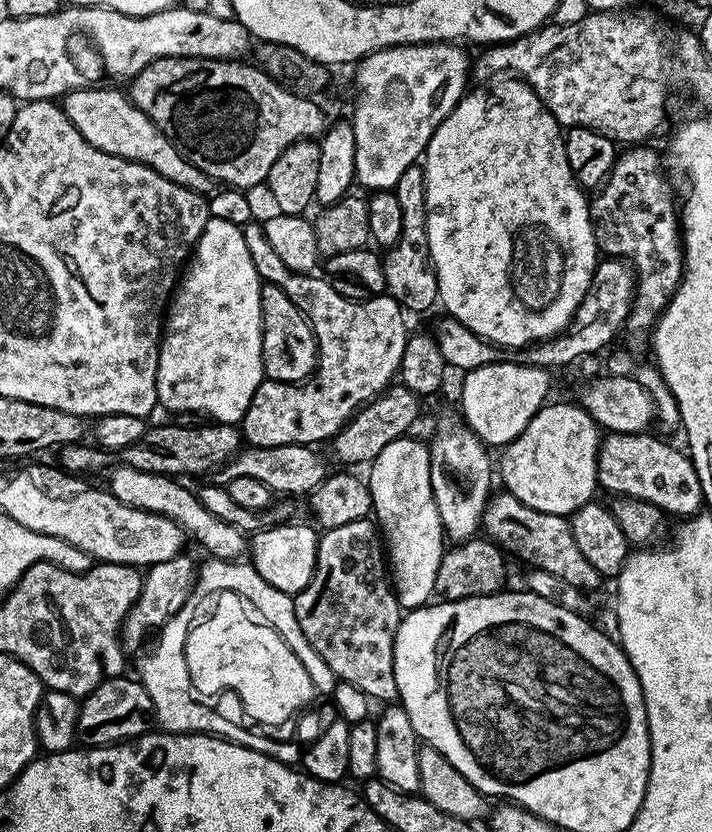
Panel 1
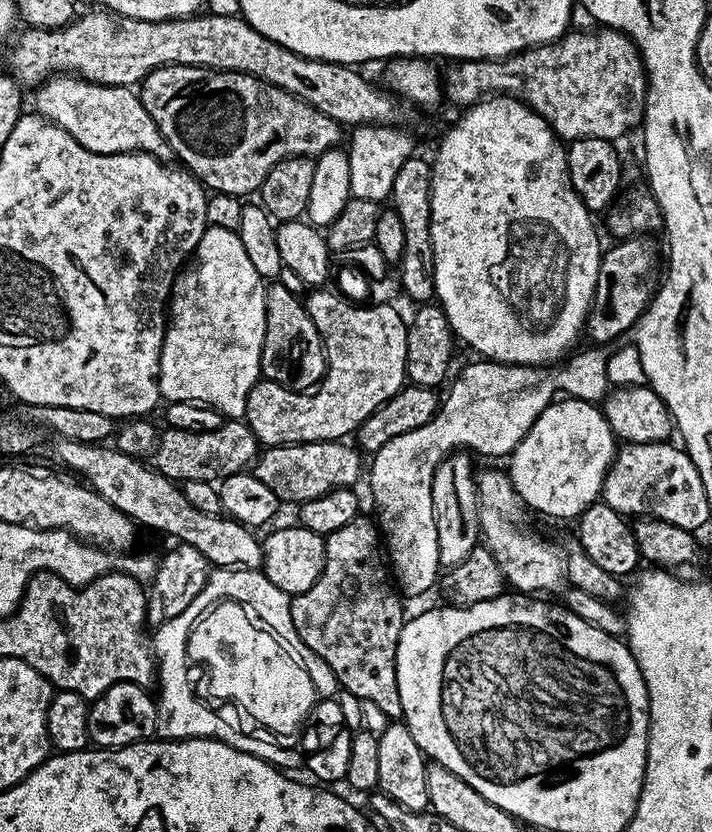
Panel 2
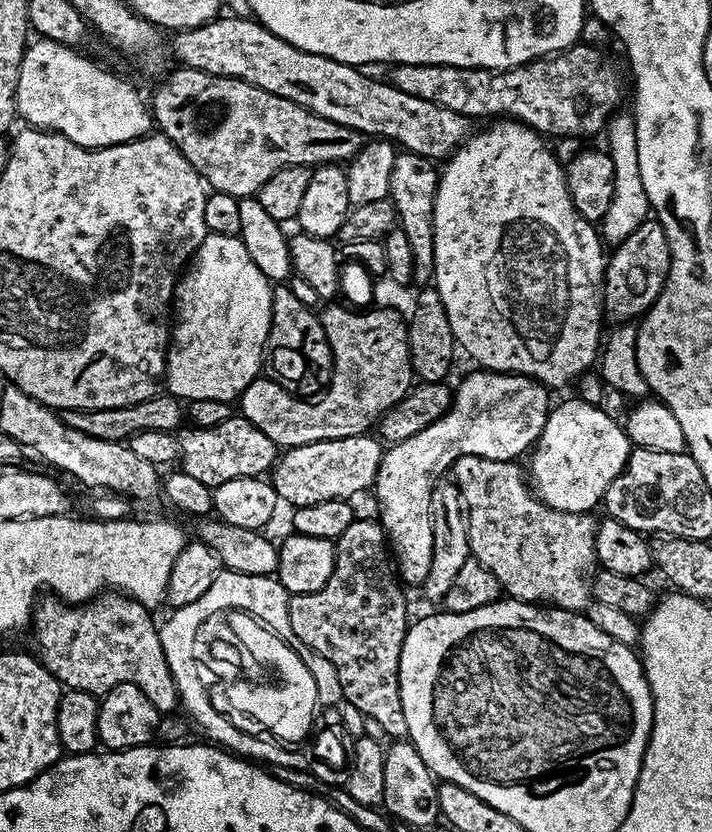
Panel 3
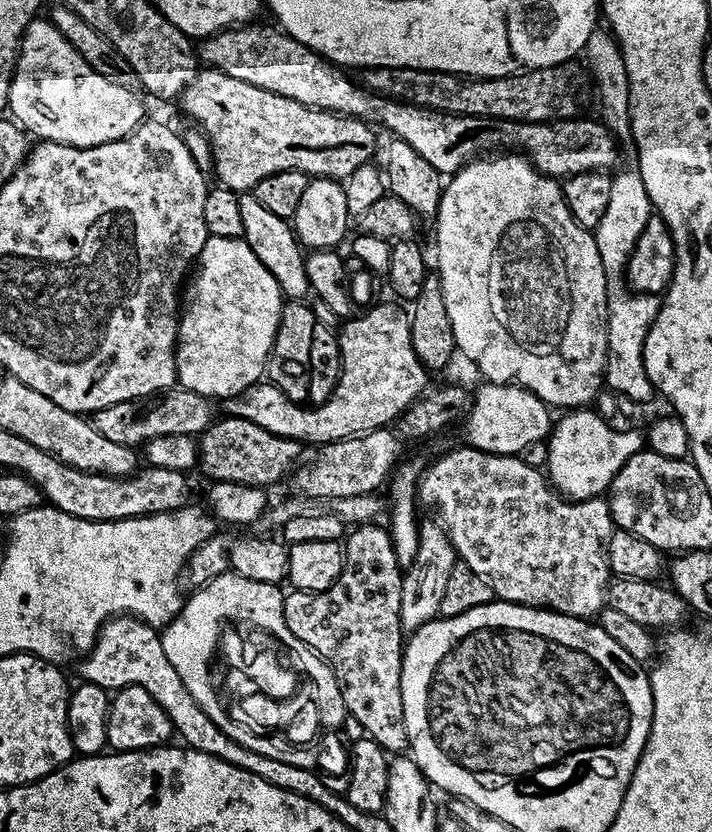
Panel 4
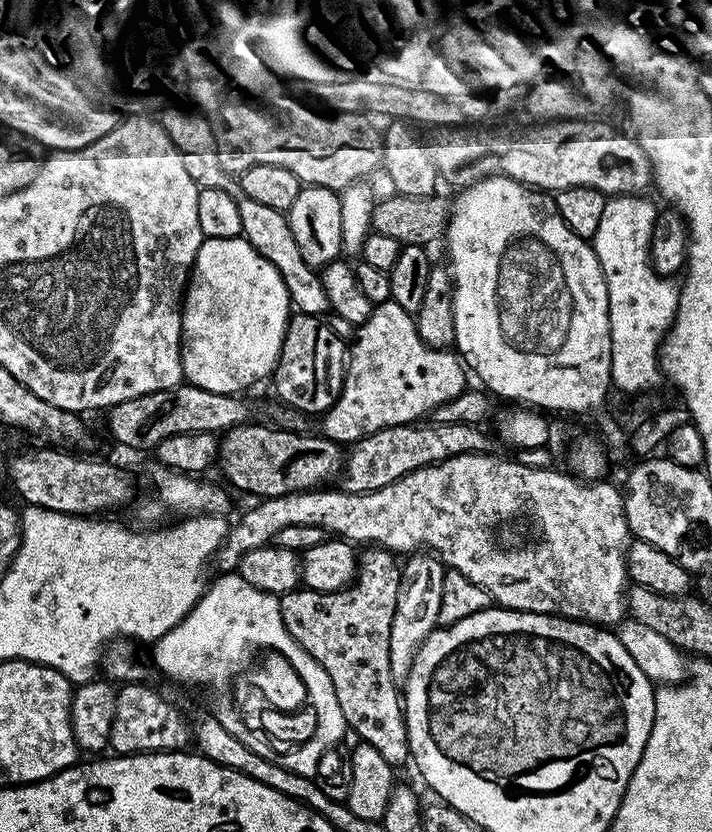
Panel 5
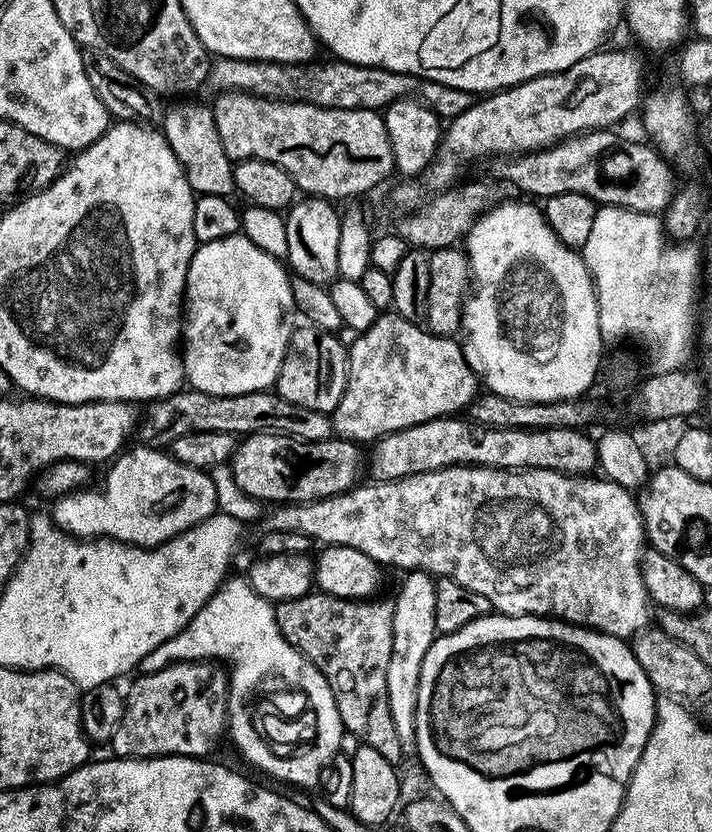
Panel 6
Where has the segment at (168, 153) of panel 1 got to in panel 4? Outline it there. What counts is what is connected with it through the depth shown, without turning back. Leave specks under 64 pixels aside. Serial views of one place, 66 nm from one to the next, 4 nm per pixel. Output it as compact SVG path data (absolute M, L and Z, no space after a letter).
M33 18L28 23L24 39L20 42L12 81L8 83L7 111L11 119L24 132L32 136L34 134L40 140L53 140L75 148L93 148L129 136L132 129L145 119L143 102L126 85L120 84L124 82L119 79L102 78L102 74L95 72L82 58L82 54L78 54L78 50L70 46L66 38L62 38L62 34L52 25L51 19L40 19Z

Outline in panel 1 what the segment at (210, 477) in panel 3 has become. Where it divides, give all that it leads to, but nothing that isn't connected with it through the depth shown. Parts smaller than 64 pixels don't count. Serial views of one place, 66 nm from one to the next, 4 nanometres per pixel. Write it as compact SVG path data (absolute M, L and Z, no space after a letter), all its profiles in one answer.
M200 422L197 428L187 428L184 424L160 424L157 428L149 427L129 448L123 448L118 453L120 464L130 466L134 470L146 470L154 474L162 474L173 478L188 478L184 476L200 476L203 472L215 473L230 457L235 456L242 447L242 432L235 424L217 424L215 422Z

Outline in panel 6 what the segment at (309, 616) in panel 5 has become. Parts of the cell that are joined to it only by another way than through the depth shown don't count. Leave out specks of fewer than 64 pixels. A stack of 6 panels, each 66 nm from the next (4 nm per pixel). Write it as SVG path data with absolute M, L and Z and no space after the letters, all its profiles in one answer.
M309 594L298 598L297 600L282 600L275 605L276 621L278 622L278 630L286 638L286 642L290 642L290 646L297 648L303 656L310 662L314 662L314 666L318 666L318 670L322 670L322 674L326 678L326 682L330 682L330 693L334 698L334 702L338 706L338 714L340 721L344 723L345 733L349 737L357 736L360 744L370 746L373 750L379 750L386 757L386 762L394 765L401 763L400 756L405 755L404 747L398 742L398 730L394 730L394 718L390 718L390 702L386 698L386 666L390 666L390 650L392 649L392 606L393 601L376 600L377 598L365 598L362 600L343 600L337 596L326 596L323 594Z

